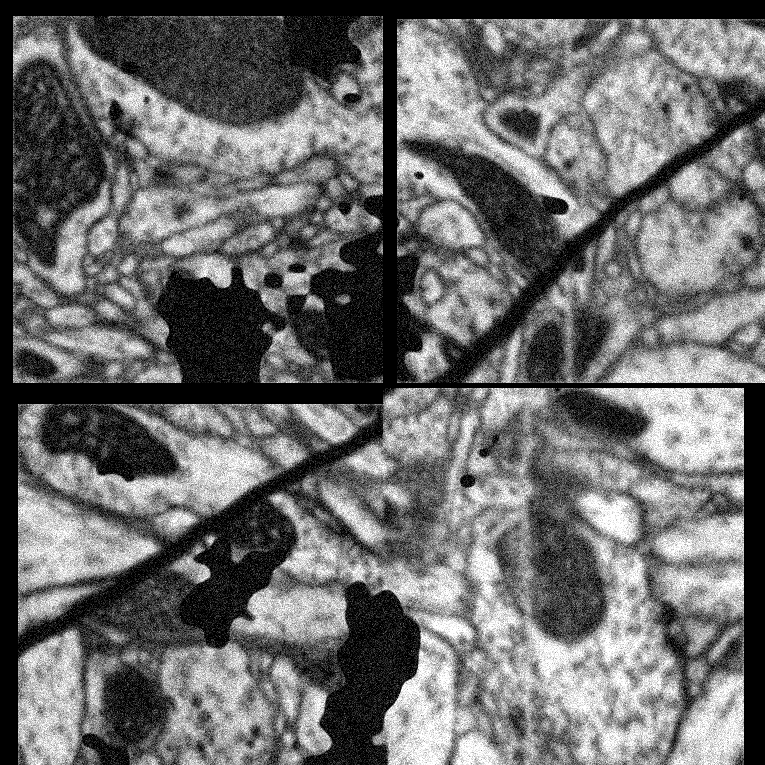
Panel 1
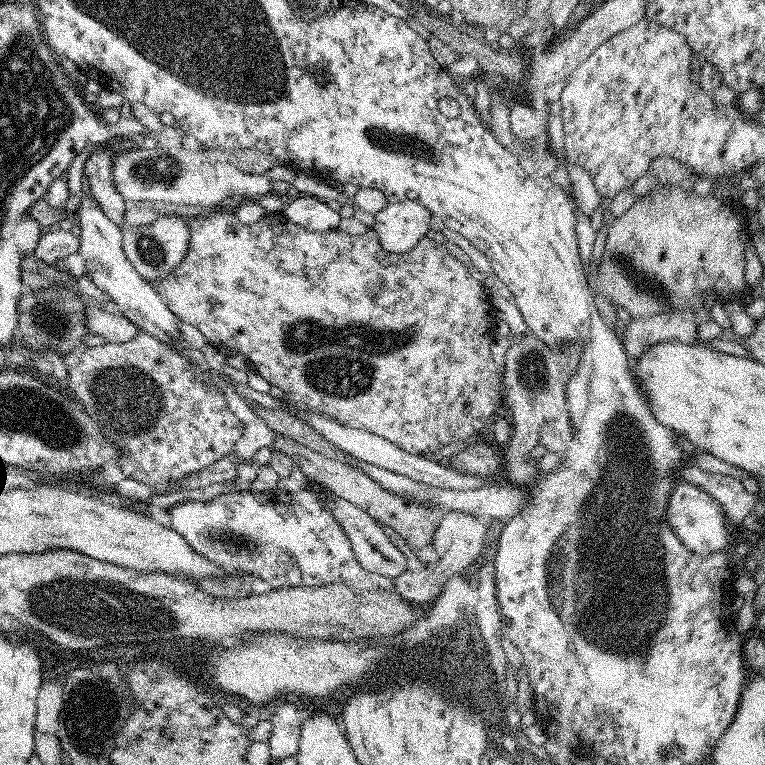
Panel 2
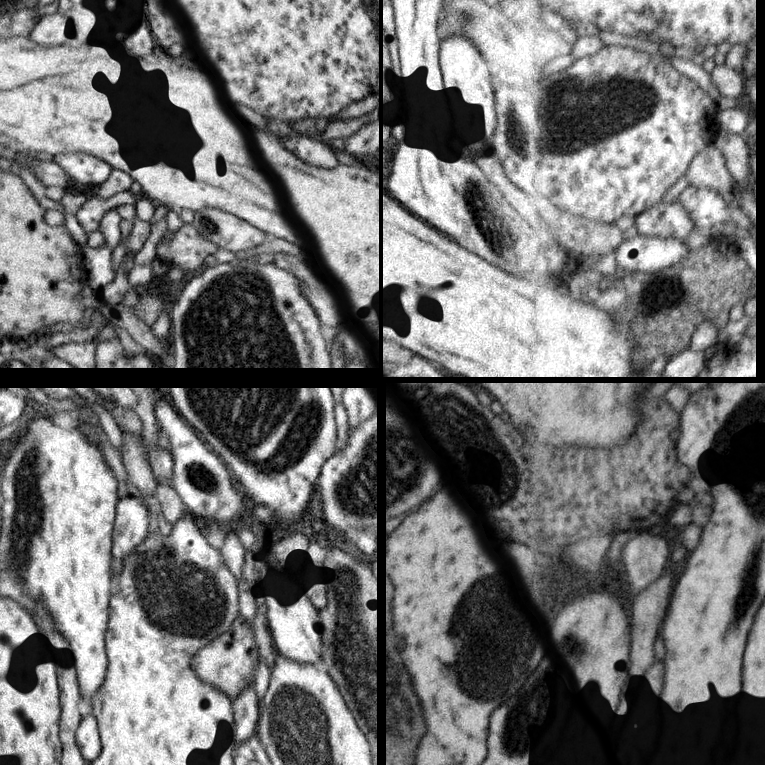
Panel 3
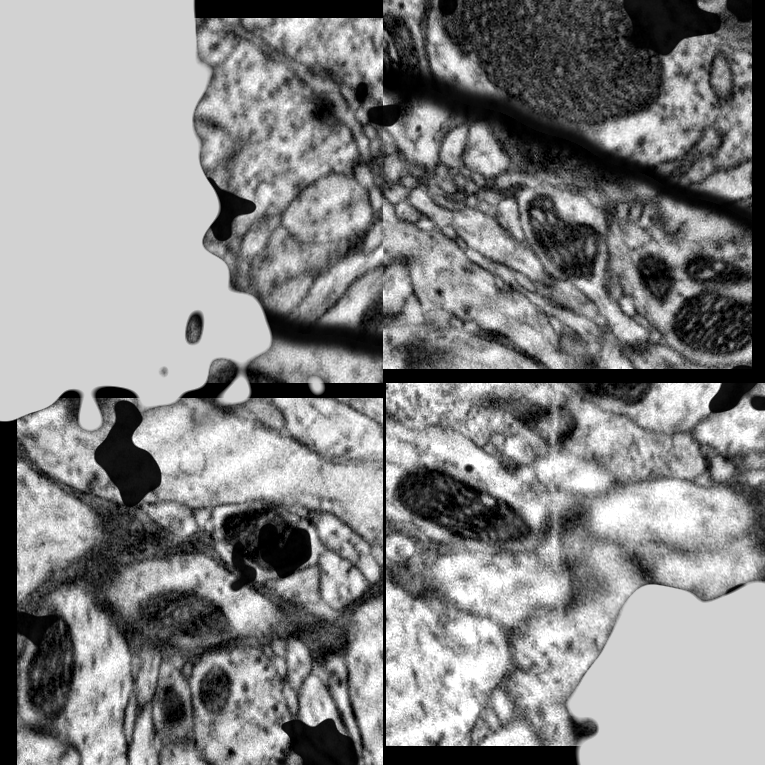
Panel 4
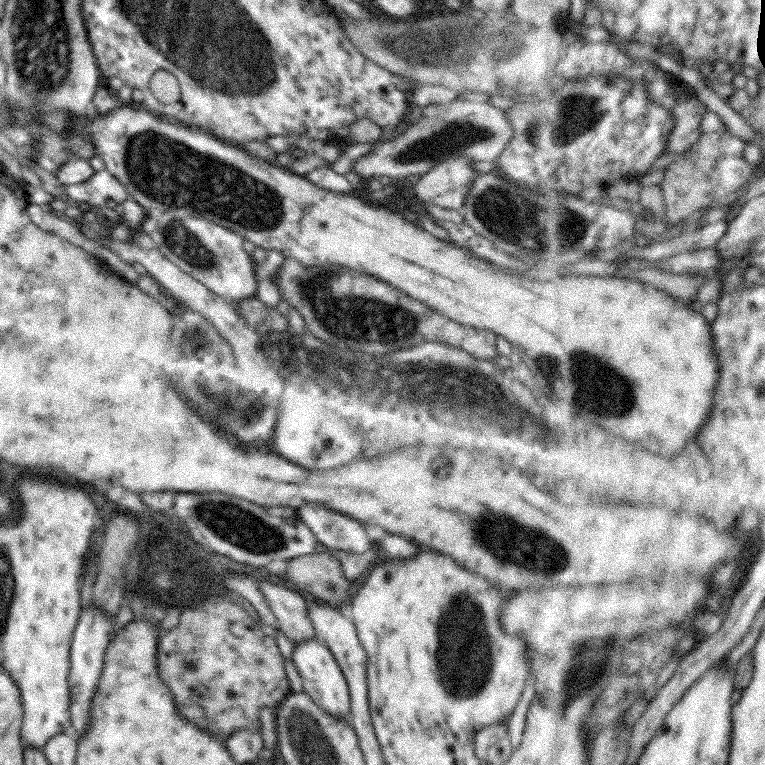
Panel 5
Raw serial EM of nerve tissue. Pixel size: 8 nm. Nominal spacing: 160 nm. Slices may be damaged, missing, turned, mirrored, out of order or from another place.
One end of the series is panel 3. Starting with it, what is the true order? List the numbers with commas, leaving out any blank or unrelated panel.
3, 5, 4, 1, 2

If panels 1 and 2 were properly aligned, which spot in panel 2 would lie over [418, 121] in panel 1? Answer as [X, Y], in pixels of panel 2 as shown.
[389, 114]

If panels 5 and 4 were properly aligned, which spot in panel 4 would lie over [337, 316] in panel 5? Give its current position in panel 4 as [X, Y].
[694, 314]

